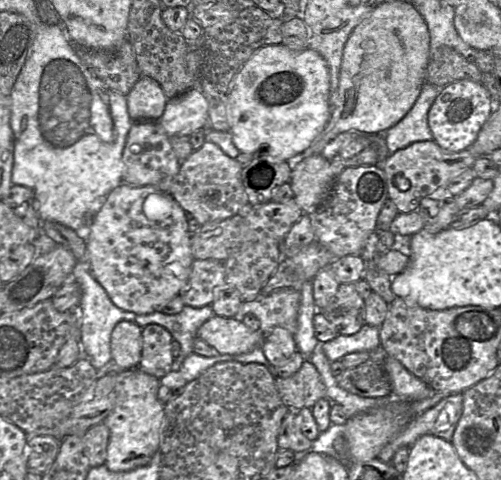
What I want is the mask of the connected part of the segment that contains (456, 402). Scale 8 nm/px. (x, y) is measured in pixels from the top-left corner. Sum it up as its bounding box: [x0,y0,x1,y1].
[378,394,463,463]

